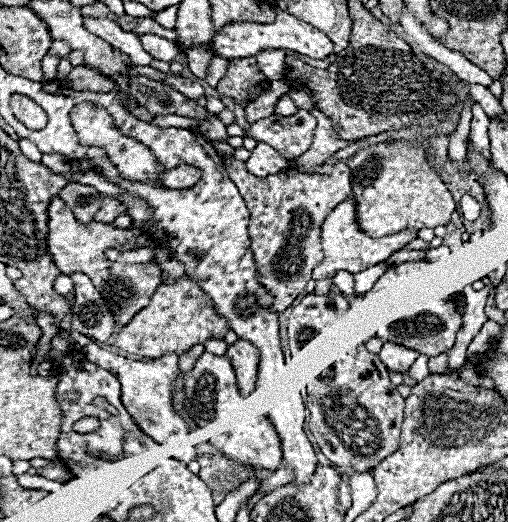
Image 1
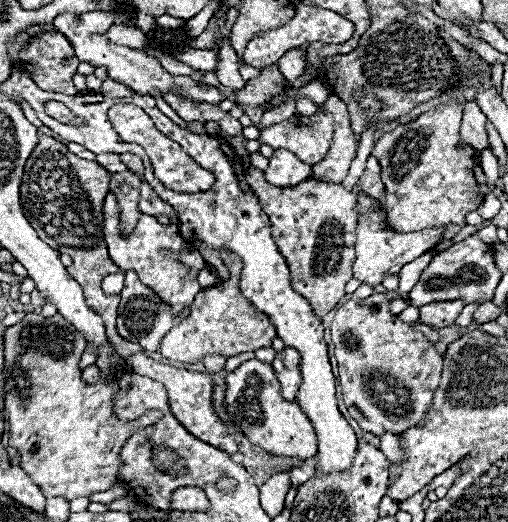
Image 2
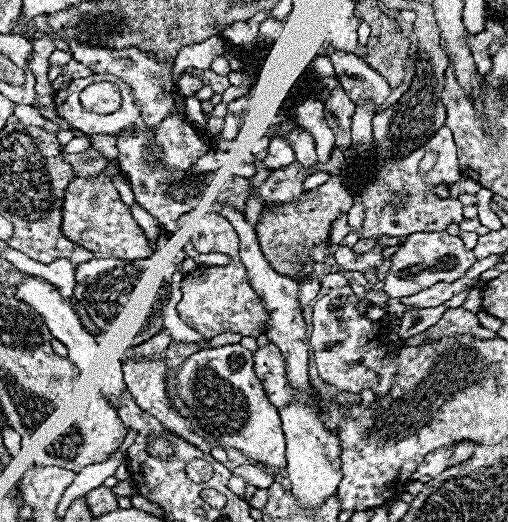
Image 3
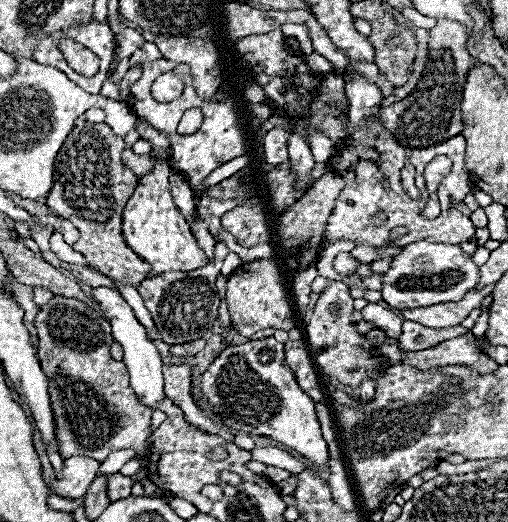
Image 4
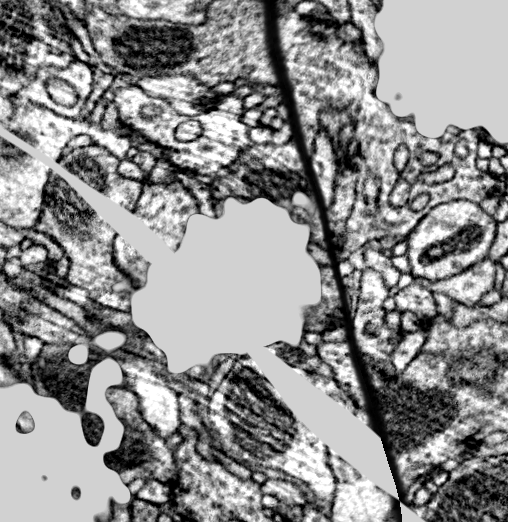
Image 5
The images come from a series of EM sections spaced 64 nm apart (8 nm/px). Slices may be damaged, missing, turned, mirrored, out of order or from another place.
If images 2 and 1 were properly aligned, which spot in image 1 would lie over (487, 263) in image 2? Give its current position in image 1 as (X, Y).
(448, 310)

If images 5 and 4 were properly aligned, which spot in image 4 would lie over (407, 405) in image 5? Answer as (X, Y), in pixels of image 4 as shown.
(376, 419)

